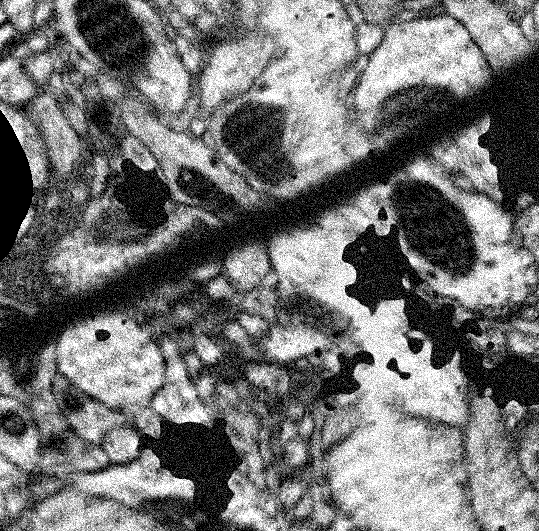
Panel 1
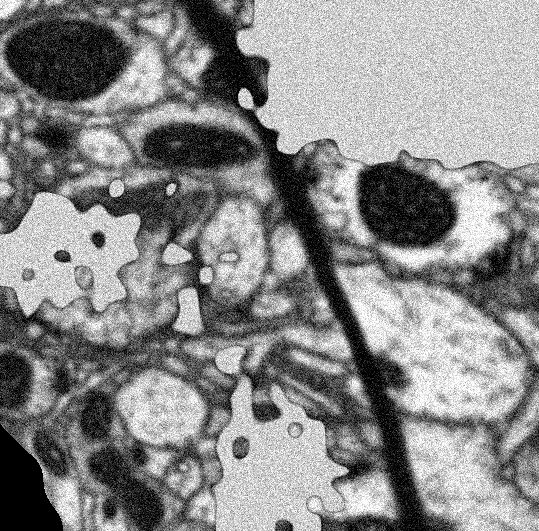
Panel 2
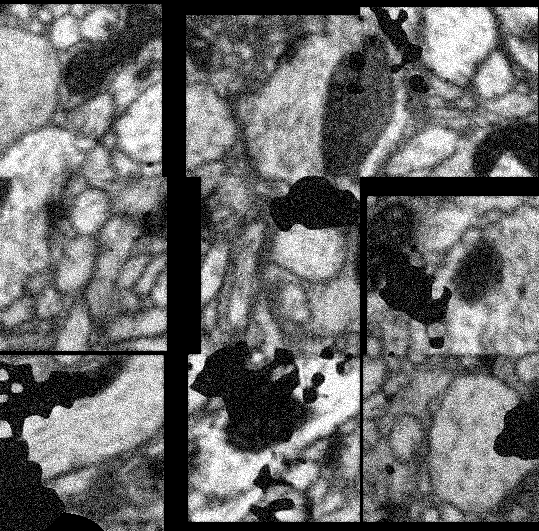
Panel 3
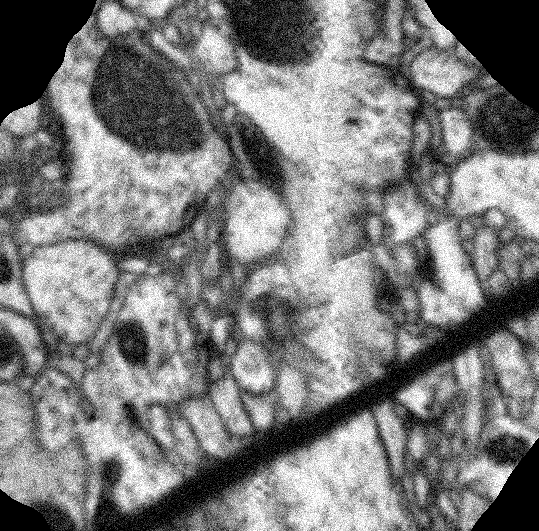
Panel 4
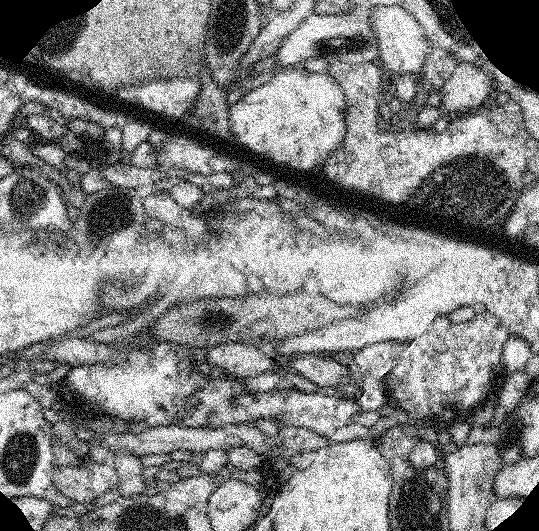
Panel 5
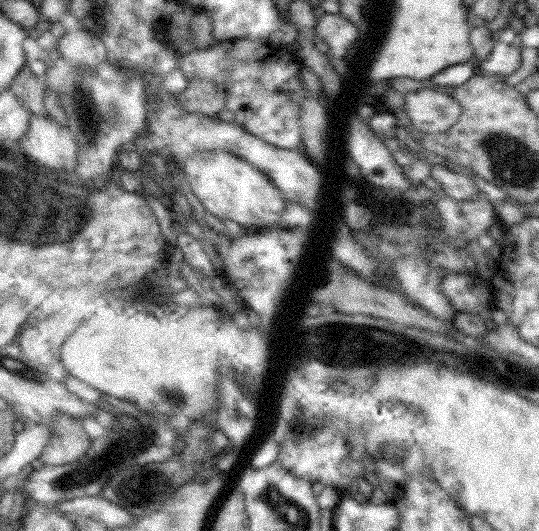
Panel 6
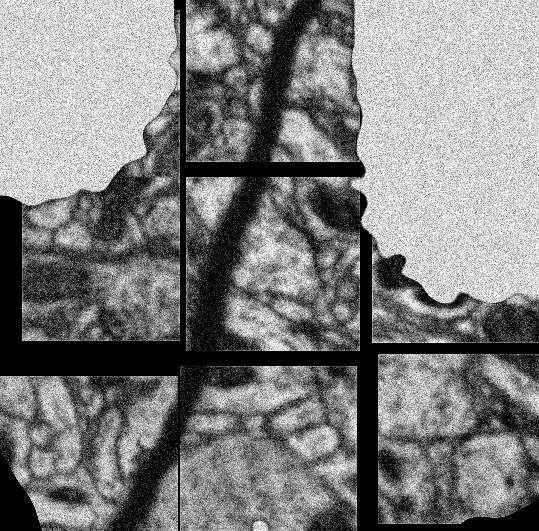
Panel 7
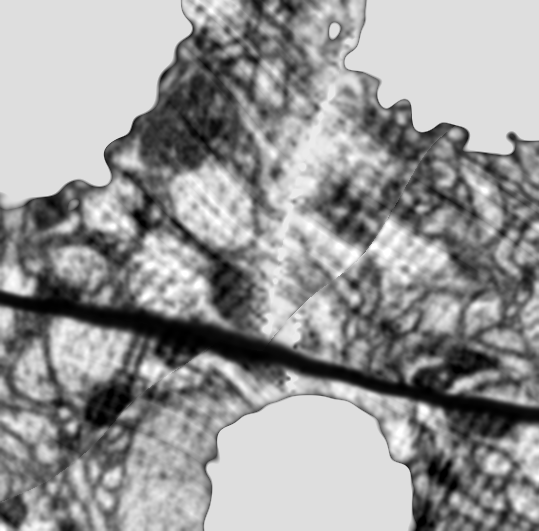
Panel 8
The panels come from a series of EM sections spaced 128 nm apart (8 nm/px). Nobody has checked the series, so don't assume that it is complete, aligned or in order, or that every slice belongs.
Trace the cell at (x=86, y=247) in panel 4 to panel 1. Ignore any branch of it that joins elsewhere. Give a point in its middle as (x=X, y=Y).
(x=107, y=356)

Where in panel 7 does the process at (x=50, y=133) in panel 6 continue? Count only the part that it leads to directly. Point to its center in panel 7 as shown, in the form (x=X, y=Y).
(x=75, y=235)

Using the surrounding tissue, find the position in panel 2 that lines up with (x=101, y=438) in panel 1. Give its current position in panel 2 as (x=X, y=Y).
(x=172, y=487)

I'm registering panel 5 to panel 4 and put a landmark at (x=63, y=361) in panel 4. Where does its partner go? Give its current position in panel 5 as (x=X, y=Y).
(x=210, y=98)

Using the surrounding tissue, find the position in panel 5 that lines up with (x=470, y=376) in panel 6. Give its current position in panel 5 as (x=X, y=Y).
(x=31, y=330)

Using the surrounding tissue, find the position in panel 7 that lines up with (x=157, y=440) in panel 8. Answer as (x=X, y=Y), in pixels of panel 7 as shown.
(x=171, y=493)

